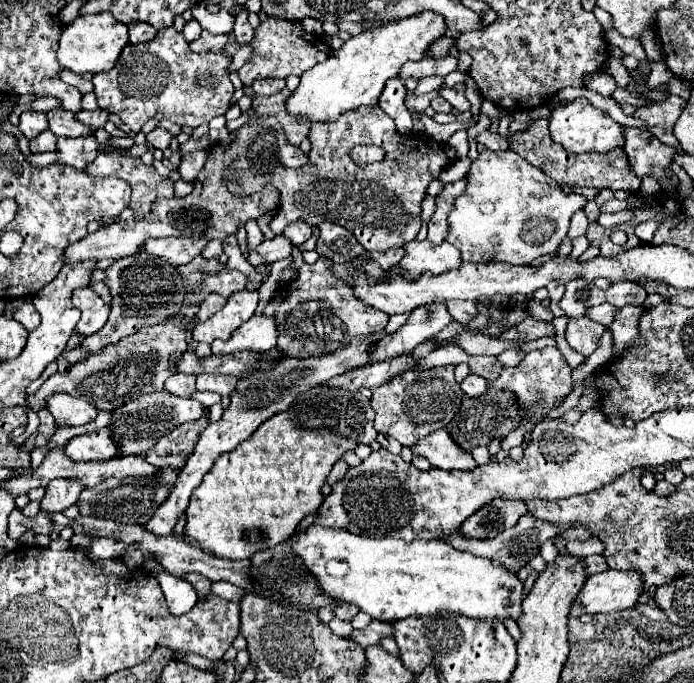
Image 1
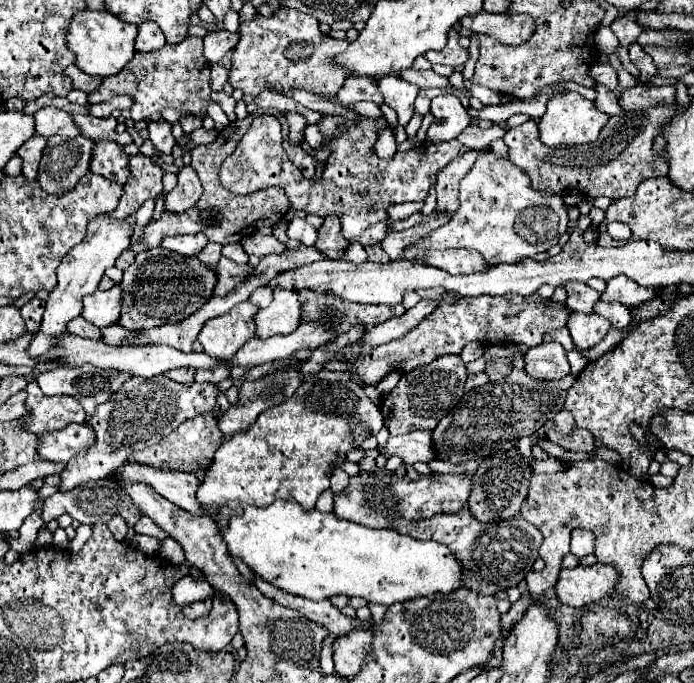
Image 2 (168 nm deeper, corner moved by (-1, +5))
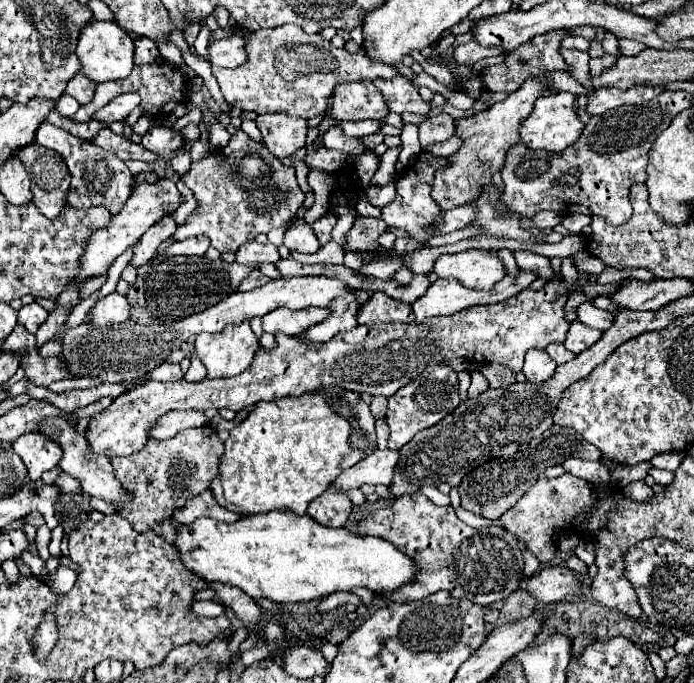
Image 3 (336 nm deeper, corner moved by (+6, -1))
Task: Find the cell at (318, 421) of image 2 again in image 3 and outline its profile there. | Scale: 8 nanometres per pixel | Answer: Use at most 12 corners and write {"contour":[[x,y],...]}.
{"contour":[[359,393],[259,401],[211,493],[305,515],[375,449]]}

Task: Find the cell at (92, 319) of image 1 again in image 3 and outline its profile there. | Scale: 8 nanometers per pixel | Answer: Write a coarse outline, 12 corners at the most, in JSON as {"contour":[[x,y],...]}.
{"contour":[[111,293],[91,309],[91,325],[117,325],[129,319],[129,303]]}

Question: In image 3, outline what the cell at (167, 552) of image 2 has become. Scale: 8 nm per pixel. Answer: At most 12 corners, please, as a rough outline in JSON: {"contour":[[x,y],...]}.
{"contour":[[211,425],[149,439],[111,465],[139,533],[209,489],[223,441]]}

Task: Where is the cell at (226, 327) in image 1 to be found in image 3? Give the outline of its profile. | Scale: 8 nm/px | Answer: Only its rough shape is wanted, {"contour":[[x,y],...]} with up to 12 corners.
{"contour":[[249,321],[199,333],[207,377],[243,373],[259,347]]}

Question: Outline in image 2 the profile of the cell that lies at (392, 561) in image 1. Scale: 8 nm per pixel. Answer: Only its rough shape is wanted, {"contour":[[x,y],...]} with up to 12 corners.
{"contour":[[292,499],[228,555],[286,593],[394,605],[464,587],[444,545]]}

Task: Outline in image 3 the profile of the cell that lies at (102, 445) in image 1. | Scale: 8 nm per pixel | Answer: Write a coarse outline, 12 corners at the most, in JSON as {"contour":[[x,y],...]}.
{"contour":[[39,431],[15,439],[29,479],[61,461],[61,445]]}

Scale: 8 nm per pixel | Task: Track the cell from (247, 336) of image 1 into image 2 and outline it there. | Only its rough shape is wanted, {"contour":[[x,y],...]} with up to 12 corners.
{"contour":[[274,291],[256,313],[256,335],[288,335],[302,321],[294,291]]}

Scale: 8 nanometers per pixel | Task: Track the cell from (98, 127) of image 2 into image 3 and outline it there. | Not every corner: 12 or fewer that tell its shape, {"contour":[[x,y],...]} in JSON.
{"contour":[[109,127],[93,139],[101,149],[121,161],[155,161],[143,145],[137,145]]}

